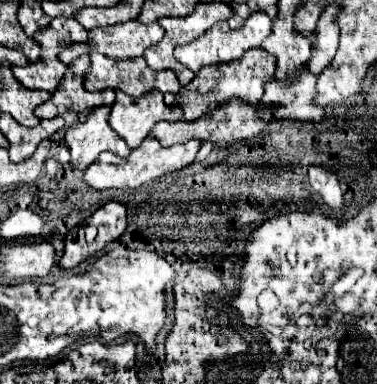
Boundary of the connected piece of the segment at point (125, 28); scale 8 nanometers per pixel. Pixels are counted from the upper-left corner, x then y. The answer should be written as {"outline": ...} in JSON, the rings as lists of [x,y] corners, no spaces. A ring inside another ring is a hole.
{"outline":[[[128,20],[124,24],[112,24],[108,28],[94,28],[88,32],[88,48],[110,58],[136,58],[142,56],[146,48],[158,44],[164,30],[158,22],[140,24],[138,20]]]}

